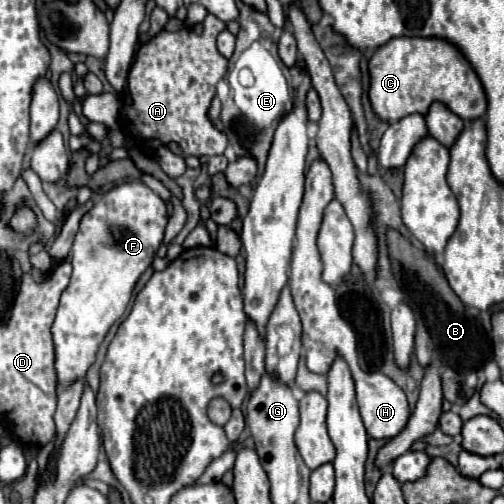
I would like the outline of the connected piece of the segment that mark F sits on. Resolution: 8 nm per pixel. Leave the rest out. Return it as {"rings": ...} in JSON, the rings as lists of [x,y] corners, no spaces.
{"rings":[[[126,182],[112,188],[82,218],[80,230],[72,246],[72,268],[74,268],[72,278],[60,298],[56,320],[52,324],[52,336],[56,346],[56,370],[60,384],[66,386],[76,378],[86,376],[86,370],[94,362],[96,350],[104,340],[108,328],[124,314],[138,278],[144,274],[146,268],[150,268],[156,250],[162,244],[166,222],[168,222],[166,202],[144,182]]]}

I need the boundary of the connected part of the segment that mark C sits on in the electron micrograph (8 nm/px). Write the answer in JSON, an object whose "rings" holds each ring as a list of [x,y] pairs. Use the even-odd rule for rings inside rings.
{"rings":[[[392,38],[384,46],[380,46],[374,56],[368,62],[368,74],[370,74],[370,90],[368,98],[372,104],[372,112],[378,116],[380,122],[398,122],[400,118],[406,118],[410,114],[422,114],[430,110],[434,102],[442,102],[448,110],[452,110],[462,120],[478,120],[486,114],[486,96],[482,90],[482,84],[468,64],[468,60],[446,40],[440,38]]]}

